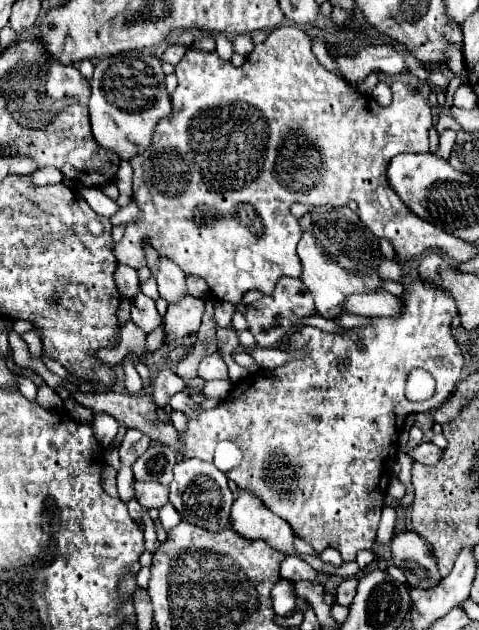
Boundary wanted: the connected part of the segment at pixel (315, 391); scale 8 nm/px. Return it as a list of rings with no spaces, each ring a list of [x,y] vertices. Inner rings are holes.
[[[405,282],[405,294],[403,294],[403,304],[405,304],[405,312],[401,314],[401,318],[375,318],[367,328],[353,328],[351,334],[345,334],[345,336],[339,336],[339,334],[327,334],[319,328],[313,328],[313,326],[303,326],[301,330],[297,330],[291,338],[289,338],[289,346],[287,350],[301,350],[301,348],[307,348],[309,350],[309,356],[305,358],[297,358],[297,360],[289,360],[273,370],[259,370],[255,374],[249,374],[245,380],[239,380],[235,386],[233,386],[233,402],[229,398],[221,400],[217,408],[213,410],[205,410],[199,414],[197,420],[189,420],[189,428],[185,434],[179,434],[181,438],[181,444],[185,444],[185,452],[183,456],[185,458],[199,458],[199,460],[207,460],[211,462],[213,460],[213,452],[215,452],[215,444],[219,440],[231,440],[235,442],[241,452],[243,452],[243,462],[233,468],[231,472],[227,472],[227,478],[233,480],[241,490],[249,490],[253,492],[271,512],[275,512],[277,516],[285,518],[285,522],[293,528],[293,534],[303,538],[305,542],[309,542],[315,550],[315,554],[319,556],[323,550],[327,548],[337,548],[341,552],[341,558],[343,562],[353,562],[357,552],[359,550],[371,550],[373,544],[375,544],[375,534],[377,534],[377,528],[379,528],[379,520],[381,520],[381,510],[385,506],[385,494],[387,494],[387,486],[389,486],[389,480],[393,476],[391,468],[395,464],[395,454],[397,454],[397,438],[403,430],[403,424],[405,424],[405,418],[411,414],[411,412],[429,412],[437,406],[441,406],[451,394],[453,394],[453,386],[459,382],[459,376],[461,376],[461,368],[463,368],[463,354],[457,346],[457,342],[453,340],[451,336],[451,320],[453,316],[457,316],[457,308],[455,308],[455,300],[443,292],[441,288],[435,288],[431,284],[425,284],[425,282]],[[413,368],[423,368],[427,372],[431,372],[437,380],[437,390],[435,394],[425,400],[425,402],[409,402],[405,398],[405,380],[407,380],[407,374],[413,370]],[[263,378],[271,378],[275,382],[271,384],[263,384]],[[311,414],[317,414],[319,420],[315,420]]]

